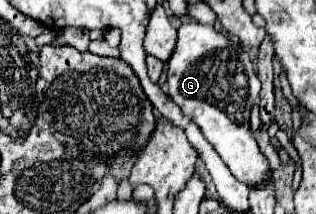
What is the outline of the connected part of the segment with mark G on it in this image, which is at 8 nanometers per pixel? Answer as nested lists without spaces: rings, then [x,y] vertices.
[[[183,23],[177,33],[175,51],[167,61],[169,97],[181,107],[183,115],[199,125],[231,173],[247,185],[257,185],[269,173],[269,163],[249,131],[249,111],[261,83],[247,51],[223,33],[217,33],[211,25]]]

